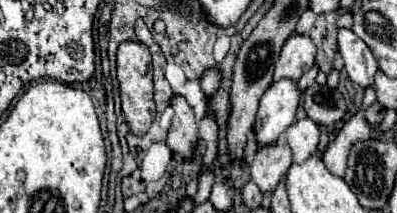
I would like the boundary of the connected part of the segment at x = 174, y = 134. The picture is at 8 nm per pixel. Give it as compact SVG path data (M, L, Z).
M174 96L172 98L172 108L174 108L174 122L168 130L168 148L178 154L184 160L190 160L196 152L196 144L198 144L198 126L196 126L196 118L192 108L188 106L184 96Z

